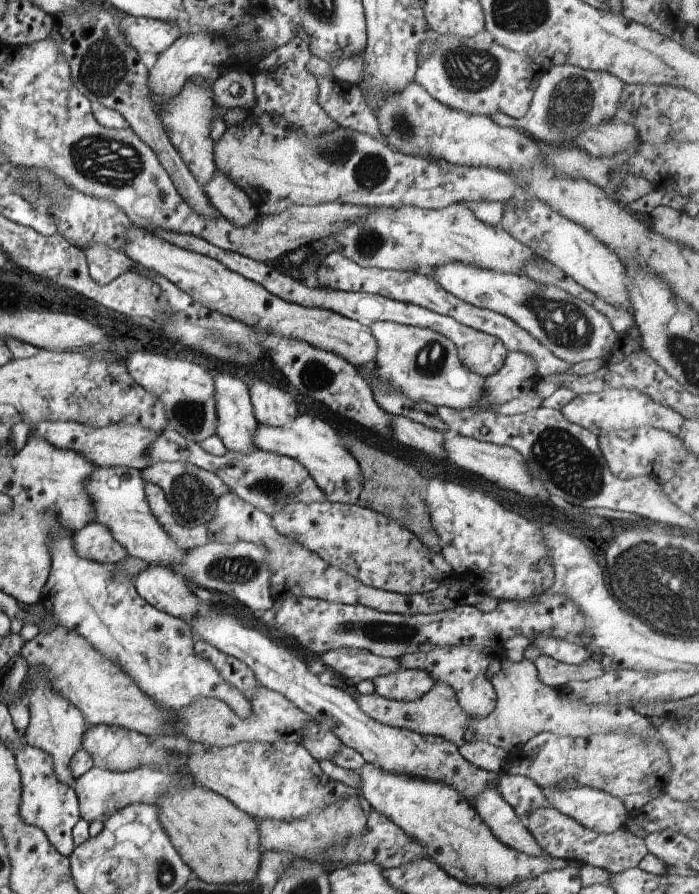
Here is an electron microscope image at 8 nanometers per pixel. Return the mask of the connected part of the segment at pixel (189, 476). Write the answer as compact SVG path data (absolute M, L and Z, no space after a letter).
M155 461L153 464L145 466L140 471L140 476L144 482L151 482L163 490L175 523L189 529L207 524L215 514L217 500L223 494L231 491L225 482L219 480L217 474L207 472L199 466L194 466L191 462Z

